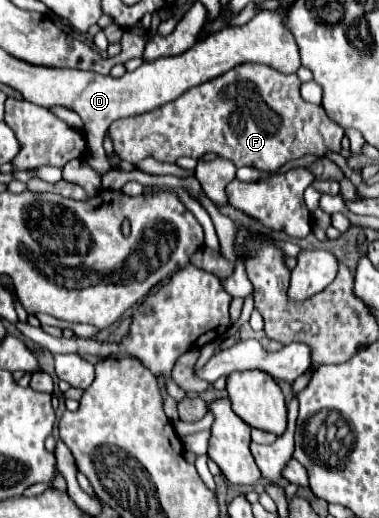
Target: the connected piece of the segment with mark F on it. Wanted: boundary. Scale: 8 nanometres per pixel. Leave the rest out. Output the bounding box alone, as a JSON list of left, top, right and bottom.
[109,64,345,170]

